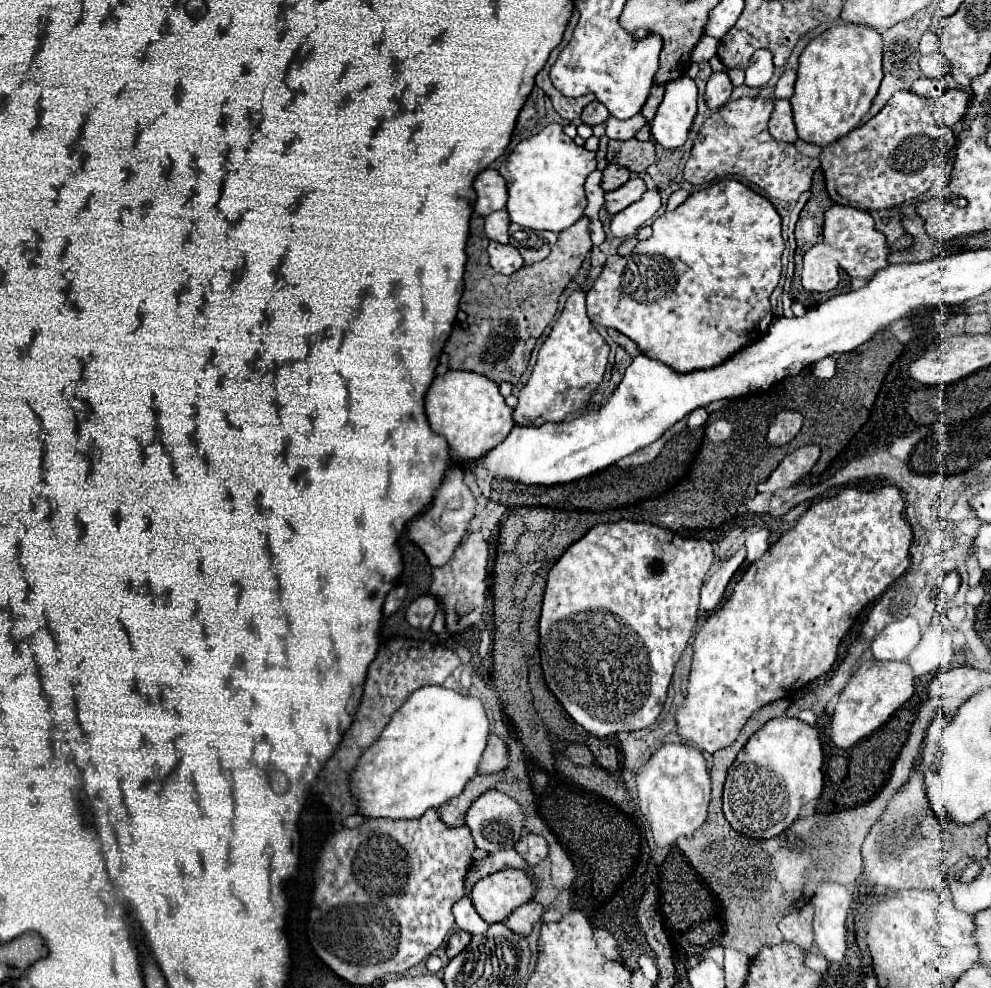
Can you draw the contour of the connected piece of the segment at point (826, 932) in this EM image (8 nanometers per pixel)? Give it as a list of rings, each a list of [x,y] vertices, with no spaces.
[[[821,882],[811,898],[815,906],[815,942],[829,962],[841,962],[847,950],[845,920],[851,908],[851,894],[839,882]]]

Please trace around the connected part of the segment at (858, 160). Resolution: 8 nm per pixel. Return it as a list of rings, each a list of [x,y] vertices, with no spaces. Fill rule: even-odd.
[[[899,90],[879,114],[831,146],[825,146],[819,160],[831,200],[873,212],[899,206],[925,194],[941,172],[937,160],[947,152],[949,162],[951,150],[955,148],[953,130],[935,120],[933,108],[935,100]]]

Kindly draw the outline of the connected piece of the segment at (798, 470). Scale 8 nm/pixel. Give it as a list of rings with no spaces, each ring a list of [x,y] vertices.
[[[801,446],[795,452],[787,454],[781,464],[771,472],[771,476],[757,486],[757,492],[769,492],[773,494],[779,488],[789,488],[797,484],[801,478],[805,478],[815,462],[819,460],[819,446]]]

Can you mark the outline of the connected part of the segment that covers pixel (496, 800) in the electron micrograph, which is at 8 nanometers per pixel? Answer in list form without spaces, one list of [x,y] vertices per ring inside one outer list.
[[[487,790],[477,798],[477,802],[469,806],[465,814],[465,826],[473,834],[475,848],[485,850],[485,852],[497,852],[505,848],[507,844],[513,846],[523,836],[523,814],[521,814],[519,804],[511,800],[507,794],[497,792],[497,790]]]

